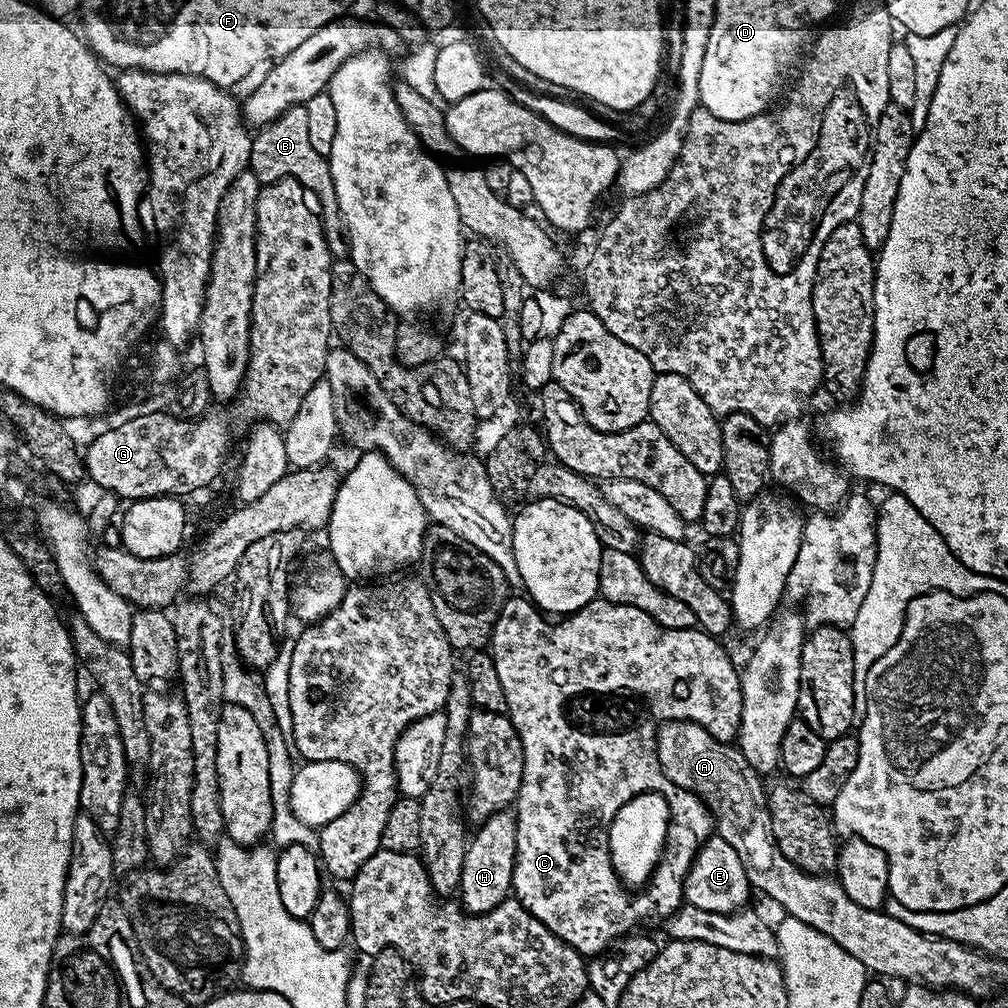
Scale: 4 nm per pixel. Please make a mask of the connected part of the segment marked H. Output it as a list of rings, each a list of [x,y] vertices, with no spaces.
[[[511,811],[495,812],[479,825],[476,837],[467,841],[462,862],[462,876],[458,889],[458,900],[464,911],[473,914],[494,910],[502,901],[509,899],[512,892],[512,874],[516,865],[516,817]]]

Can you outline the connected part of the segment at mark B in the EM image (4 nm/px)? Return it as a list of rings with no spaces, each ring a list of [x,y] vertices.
[[[295,104],[281,116],[274,118],[274,122],[263,125],[257,132],[260,133],[252,136],[248,168],[257,176],[261,185],[273,184],[287,176],[302,182],[302,186],[308,189],[318,201],[318,211],[320,219],[324,221],[324,237],[328,243],[328,249],[333,257],[347,257],[350,252],[348,237],[344,230],[344,220],[340,216],[340,207],[336,201],[328,158],[318,154],[318,150],[314,150],[314,145],[310,142],[304,106]]]

